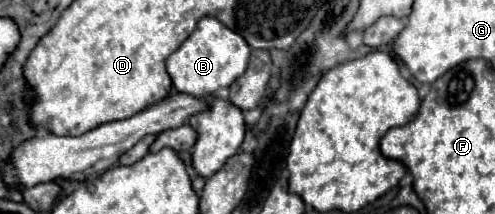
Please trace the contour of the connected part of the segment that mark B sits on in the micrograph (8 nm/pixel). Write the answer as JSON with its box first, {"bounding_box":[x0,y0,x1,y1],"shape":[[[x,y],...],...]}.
{"bounding_box":[167,16,251,98],"shape":[[[205,16],[199,20],[195,32],[167,58],[167,72],[179,92],[205,98],[221,88],[229,88],[245,72],[249,54],[251,48],[243,36],[229,30],[217,18]]]}

